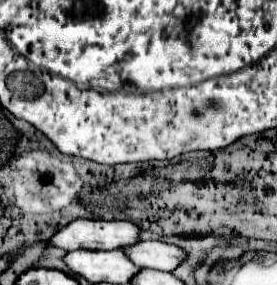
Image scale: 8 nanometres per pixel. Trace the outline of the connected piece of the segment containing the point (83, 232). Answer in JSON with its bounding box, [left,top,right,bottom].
[48,218,138,250]

